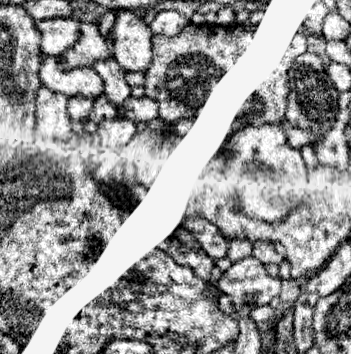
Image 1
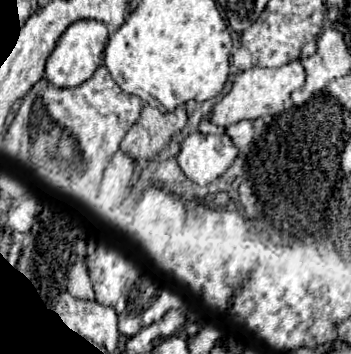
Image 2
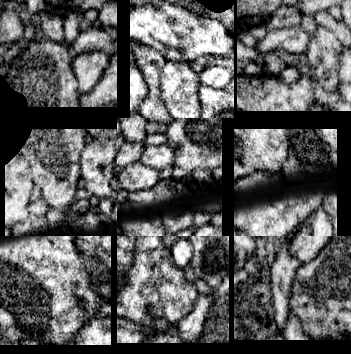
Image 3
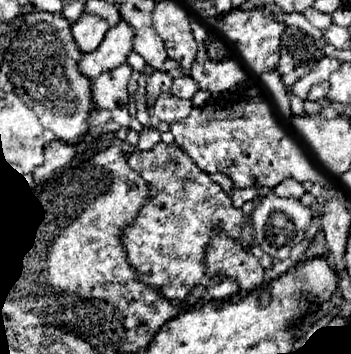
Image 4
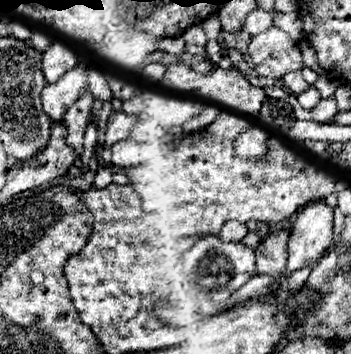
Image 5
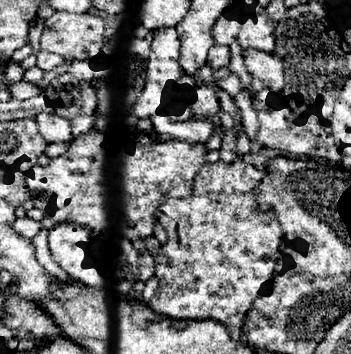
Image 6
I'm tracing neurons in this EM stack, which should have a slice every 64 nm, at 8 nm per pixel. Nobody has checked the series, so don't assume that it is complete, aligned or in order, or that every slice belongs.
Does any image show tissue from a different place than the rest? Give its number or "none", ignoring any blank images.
2

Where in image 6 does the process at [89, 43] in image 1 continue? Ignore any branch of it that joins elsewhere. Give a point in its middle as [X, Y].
[264, 66]

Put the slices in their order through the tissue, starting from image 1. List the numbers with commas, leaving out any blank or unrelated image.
1, 3, 4, 5, 6

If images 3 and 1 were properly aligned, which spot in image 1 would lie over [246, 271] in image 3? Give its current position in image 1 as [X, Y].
[271, 309]

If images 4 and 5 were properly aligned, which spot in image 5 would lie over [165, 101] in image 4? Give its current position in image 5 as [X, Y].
[126, 145]

